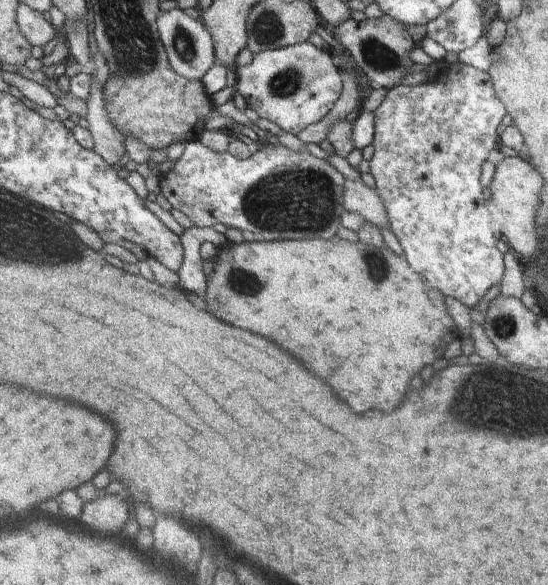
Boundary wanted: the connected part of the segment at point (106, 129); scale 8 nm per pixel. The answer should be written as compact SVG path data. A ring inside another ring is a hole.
M92 71L92 88L90 98L86 101L88 115L85 117L89 123L89 131L93 134L95 151L105 158L113 167L119 167L126 149L126 137L115 127L109 119L106 108L106 98L100 88L101 72Z

